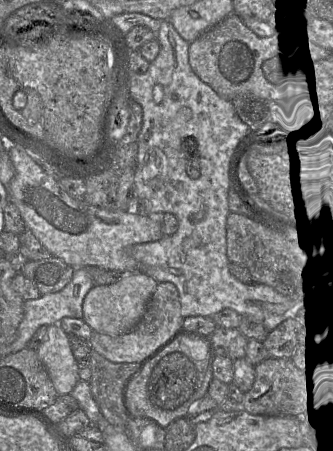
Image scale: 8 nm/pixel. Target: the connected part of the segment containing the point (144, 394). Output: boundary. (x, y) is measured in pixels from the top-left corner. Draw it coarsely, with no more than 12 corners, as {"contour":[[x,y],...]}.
{"contour":[[181,335],[126,387],[130,417],[163,428],[208,395],[213,361]]}

